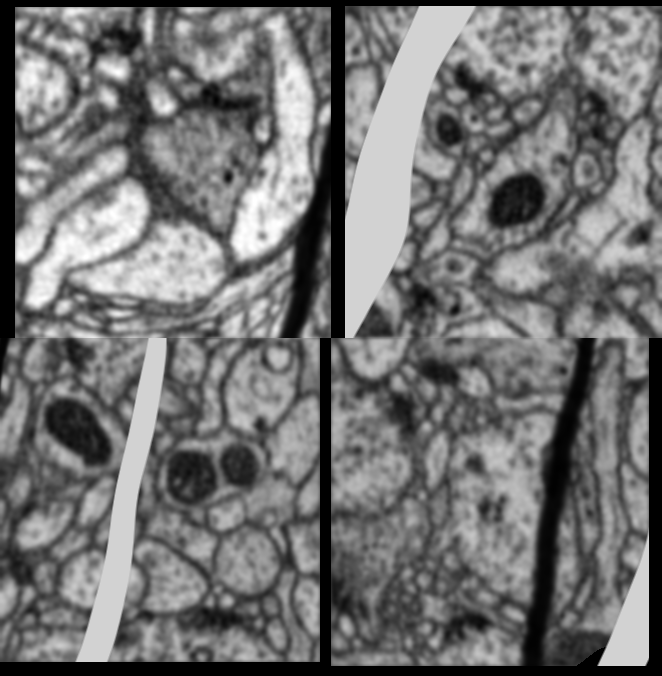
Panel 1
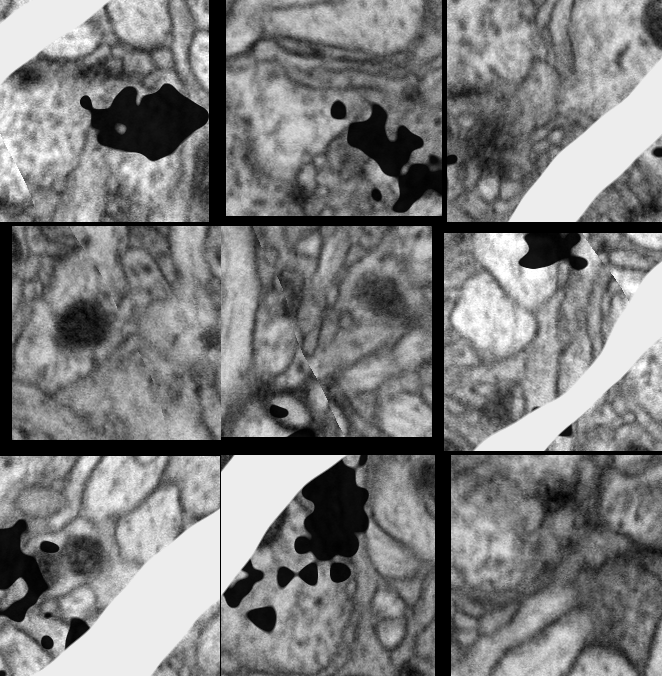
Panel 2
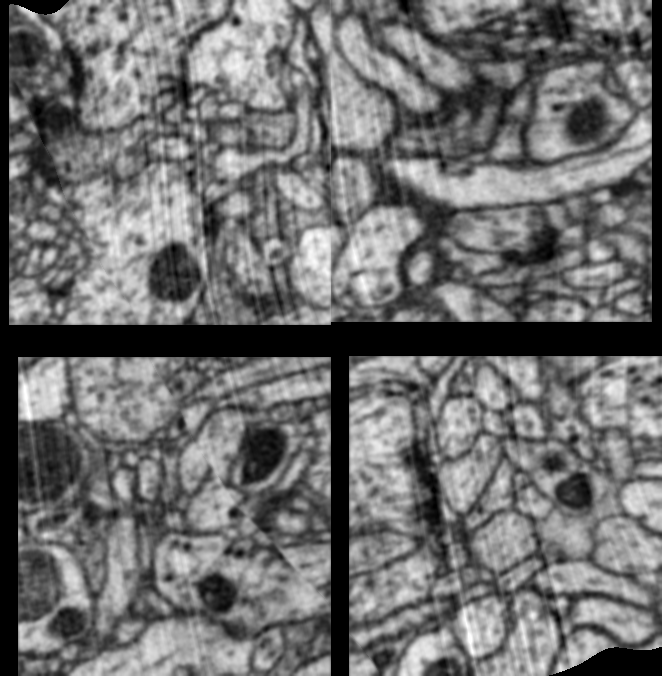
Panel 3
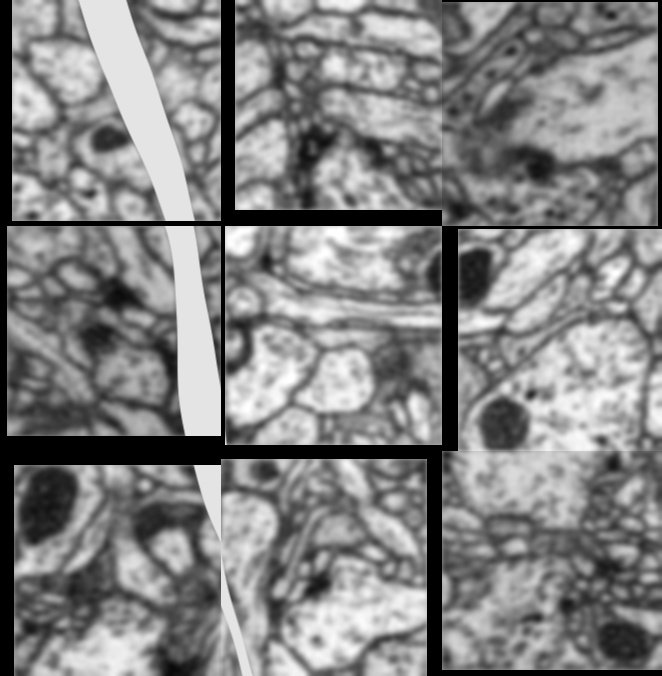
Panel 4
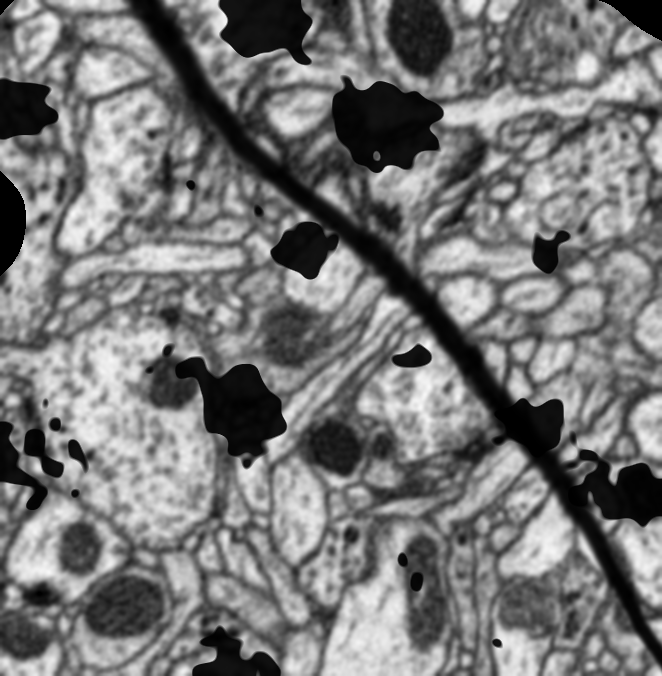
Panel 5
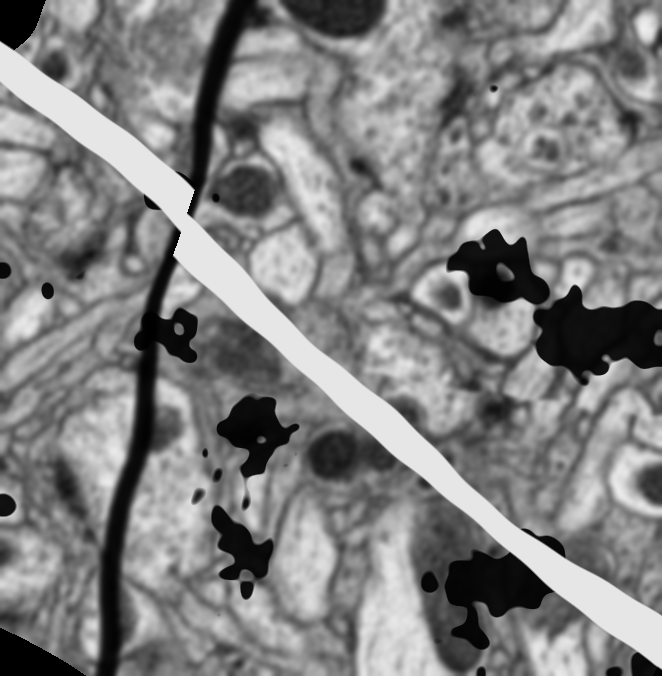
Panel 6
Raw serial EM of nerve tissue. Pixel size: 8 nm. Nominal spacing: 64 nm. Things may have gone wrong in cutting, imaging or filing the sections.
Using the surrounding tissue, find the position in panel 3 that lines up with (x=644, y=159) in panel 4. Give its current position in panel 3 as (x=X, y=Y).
(x=120, y=617)

